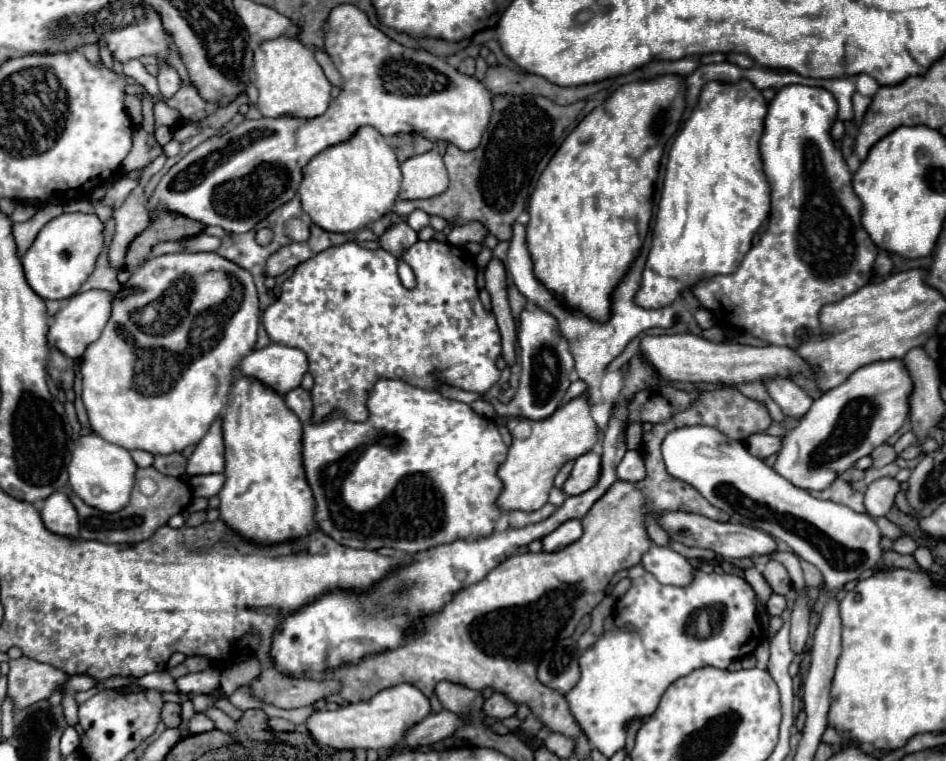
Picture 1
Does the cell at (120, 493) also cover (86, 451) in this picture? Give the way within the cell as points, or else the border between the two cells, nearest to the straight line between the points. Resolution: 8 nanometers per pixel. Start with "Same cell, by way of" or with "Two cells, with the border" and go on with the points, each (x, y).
Same cell, by way of (104, 472)

